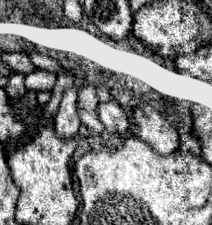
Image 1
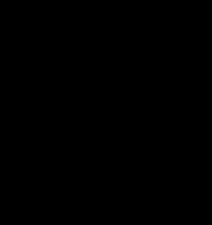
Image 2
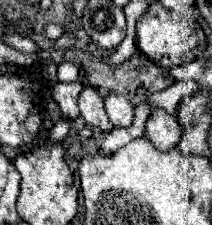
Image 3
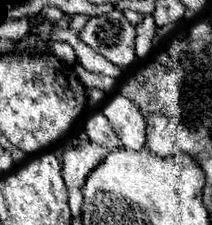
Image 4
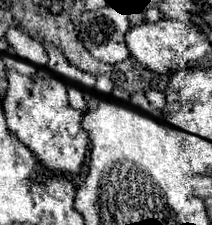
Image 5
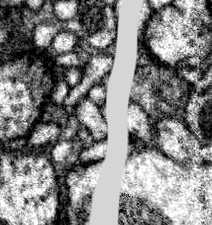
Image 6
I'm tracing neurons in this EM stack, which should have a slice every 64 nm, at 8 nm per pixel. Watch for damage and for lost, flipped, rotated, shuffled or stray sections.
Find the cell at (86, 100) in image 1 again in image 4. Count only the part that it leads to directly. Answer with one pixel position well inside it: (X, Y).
(100, 132)

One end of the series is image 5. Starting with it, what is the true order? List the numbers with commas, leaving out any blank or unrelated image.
5, 1, 3, 6, 4

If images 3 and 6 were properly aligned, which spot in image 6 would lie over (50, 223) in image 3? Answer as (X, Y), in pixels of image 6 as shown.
(31, 219)

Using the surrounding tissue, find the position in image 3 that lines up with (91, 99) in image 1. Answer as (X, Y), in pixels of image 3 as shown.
(93, 90)

